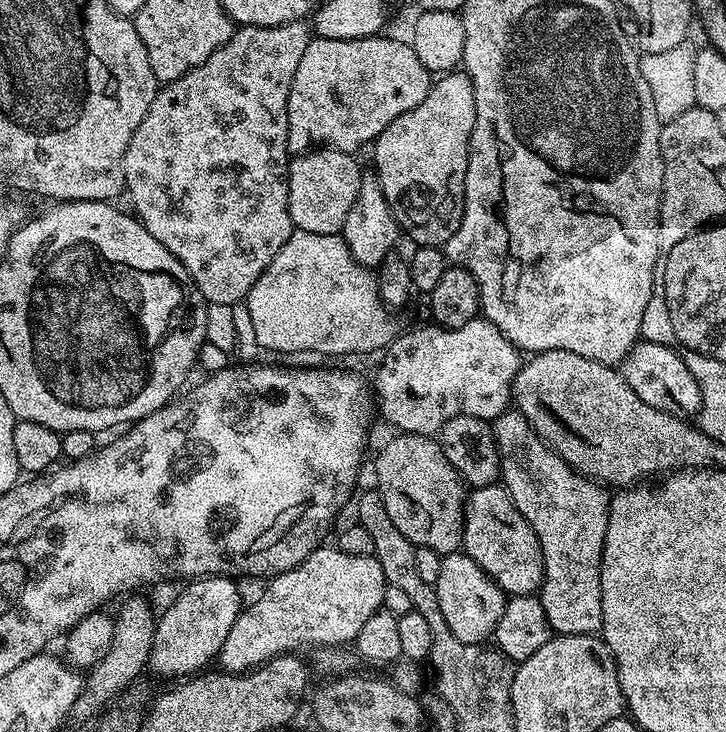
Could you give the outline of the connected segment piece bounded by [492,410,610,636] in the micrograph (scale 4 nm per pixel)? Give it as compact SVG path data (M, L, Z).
M509 410L501 414L492 424L492 433L500 455L500 480L514 506L518 506L522 518L526 518L534 534L538 534L538 542L542 546L544 585L540 587L538 595L542 610L546 610L548 625L553 633L561 636L591 636L599 633L604 626L600 567L606 542L609 493L604 493L607 491L597 481L580 475L557 452L553 452L533 430L530 422L526 422L521 412Z

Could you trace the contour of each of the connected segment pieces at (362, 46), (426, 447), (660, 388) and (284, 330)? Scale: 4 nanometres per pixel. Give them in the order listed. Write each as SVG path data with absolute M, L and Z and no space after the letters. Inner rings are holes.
M388 34L367 36L357 40L339 40L316 36L306 46L294 82L290 86L288 99L288 151L303 154L317 148L337 148L339 152L359 153L363 144L371 145L394 118L414 110L432 88L433 73L422 66L418 54L414 54L411 43L391 40Z
M413 432L393 435L393 440L388 440L384 444L384 449L376 456L376 484L382 502L386 506L386 514L390 514L390 522L394 522L394 526L398 526L398 530L402 530L402 534L411 544L417 548L429 548L434 550L439 556L449 556L451 552L461 551L464 542L464 502L466 499L466 485L461 480L460 475L454 470L454 466L450 466L450 462L446 458L446 454L442 454L439 443L432 436L419 436Z
M649 340L637 343L624 361L622 371L634 394L638 394L642 402L663 412L669 412L671 416L692 418L699 413L702 401L698 382L694 374L690 374L686 362L672 348Z
M293 230L290 238L282 246L282 250L278 250L278 254L274 254L274 262L270 262L270 266L258 278L258 282L254 282L254 286L248 291L246 297L246 310L250 314L250 319L254 324L255 337L262 346L268 347L270 350L286 351L288 353L294 351L317 351L320 354L326 354L333 358L339 356L360 356L363 352L379 353L382 348L380 344L380 336L384 336L388 332L388 316L389 311L380 301L380 295L376 289L375 275L369 269L364 268L350 254L350 250L346 246L343 235L337 234L310 234Z

